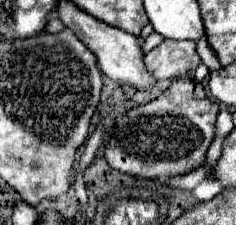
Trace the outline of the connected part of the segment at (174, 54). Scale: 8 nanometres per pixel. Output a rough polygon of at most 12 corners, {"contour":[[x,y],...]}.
{"contour":[[162,40],[144,56],[158,80],[186,76],[200,64],[194,40]]}

